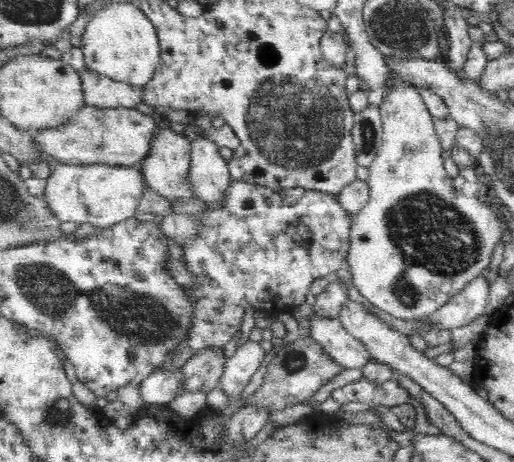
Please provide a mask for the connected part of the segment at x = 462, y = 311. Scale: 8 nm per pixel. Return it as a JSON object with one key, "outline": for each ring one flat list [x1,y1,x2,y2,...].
{"outline":[[480,274,468,283,463,291,454,295,445,306,429,317,440,327,452,329,464,327,474,321,476,317,484,315,484,309,488,305,490,295,490,282]]}

